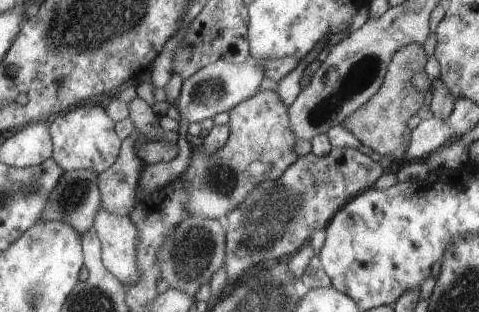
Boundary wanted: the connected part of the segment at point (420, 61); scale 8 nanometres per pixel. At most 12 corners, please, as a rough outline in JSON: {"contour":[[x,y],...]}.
{"contour":[[396,51],[378,92],[341,124],[373,152],[406,162],[406,120],[426,91],[410,78],[426,52]]}

